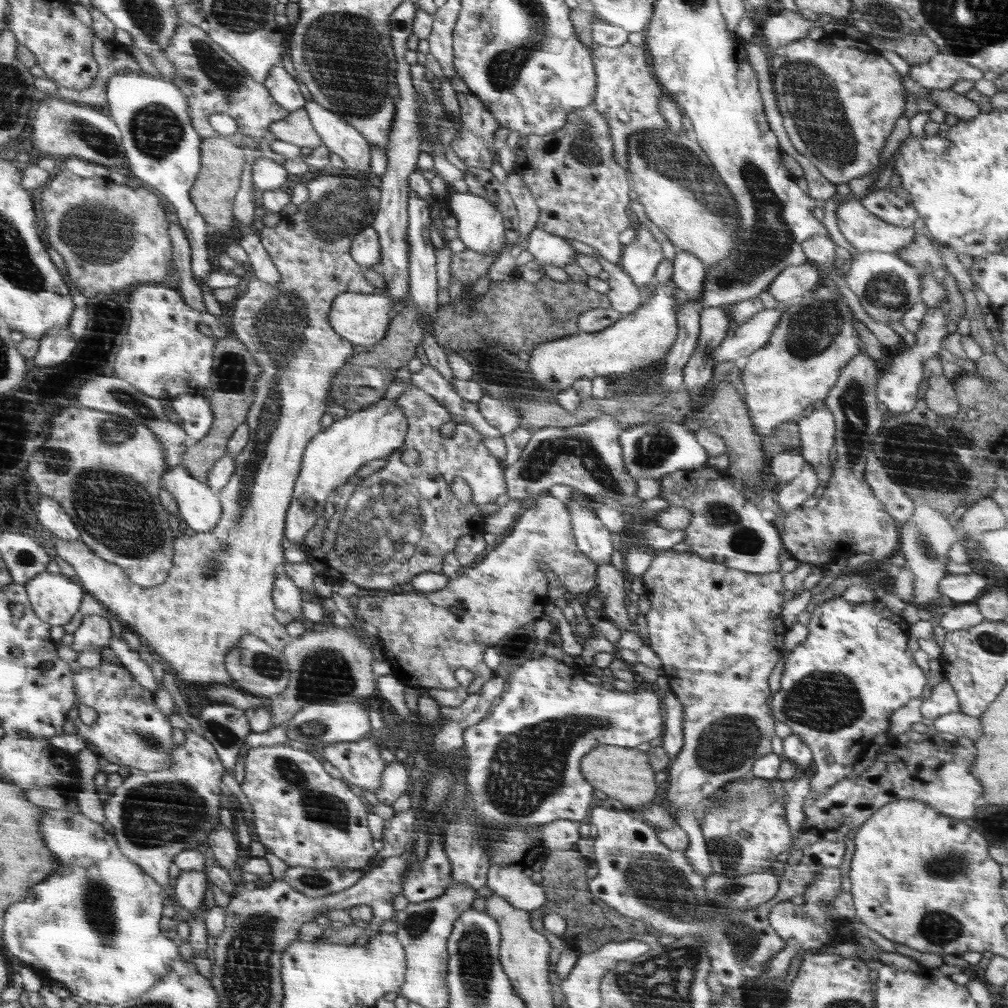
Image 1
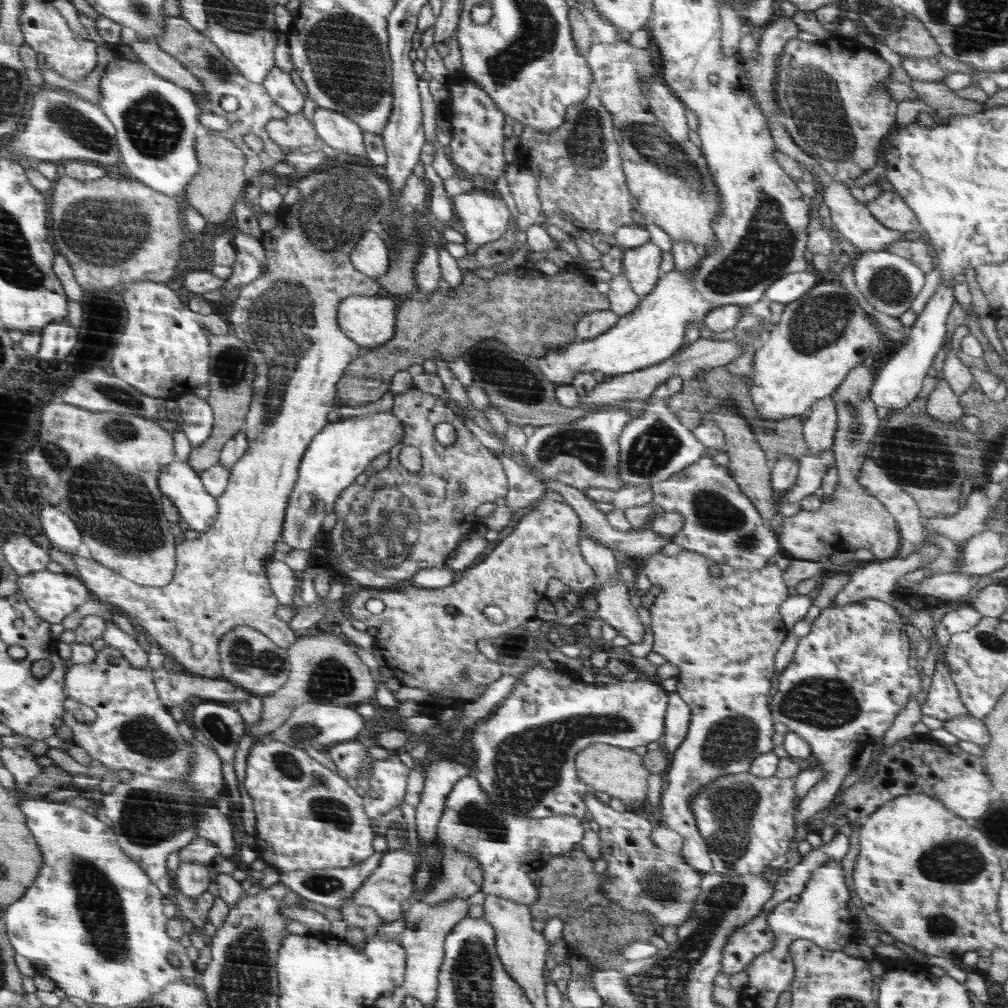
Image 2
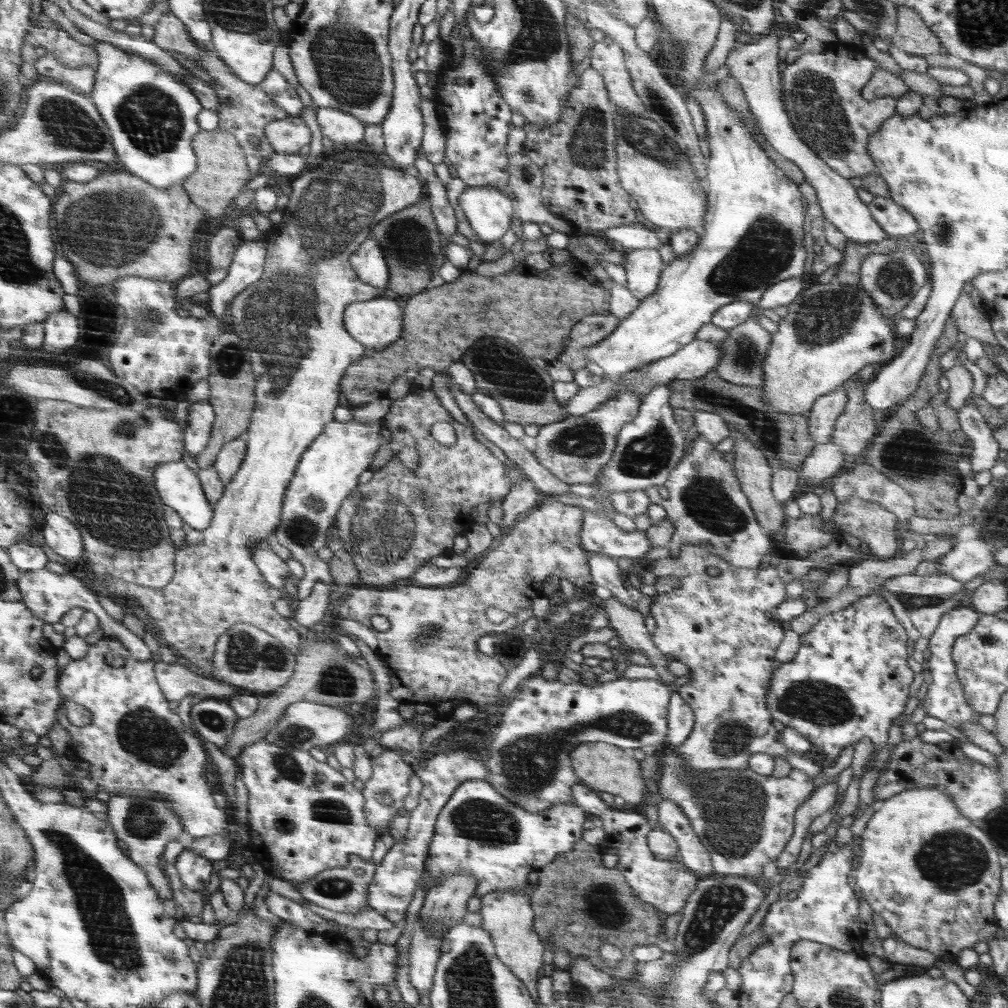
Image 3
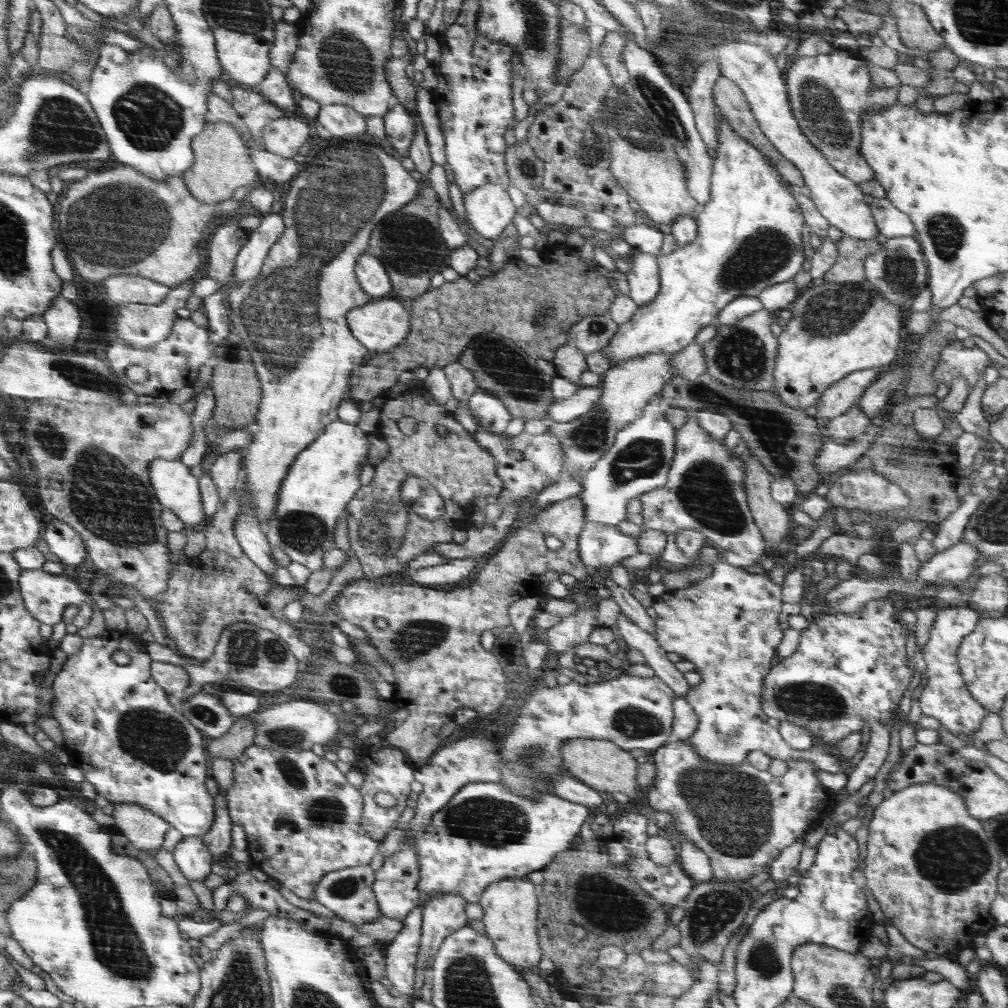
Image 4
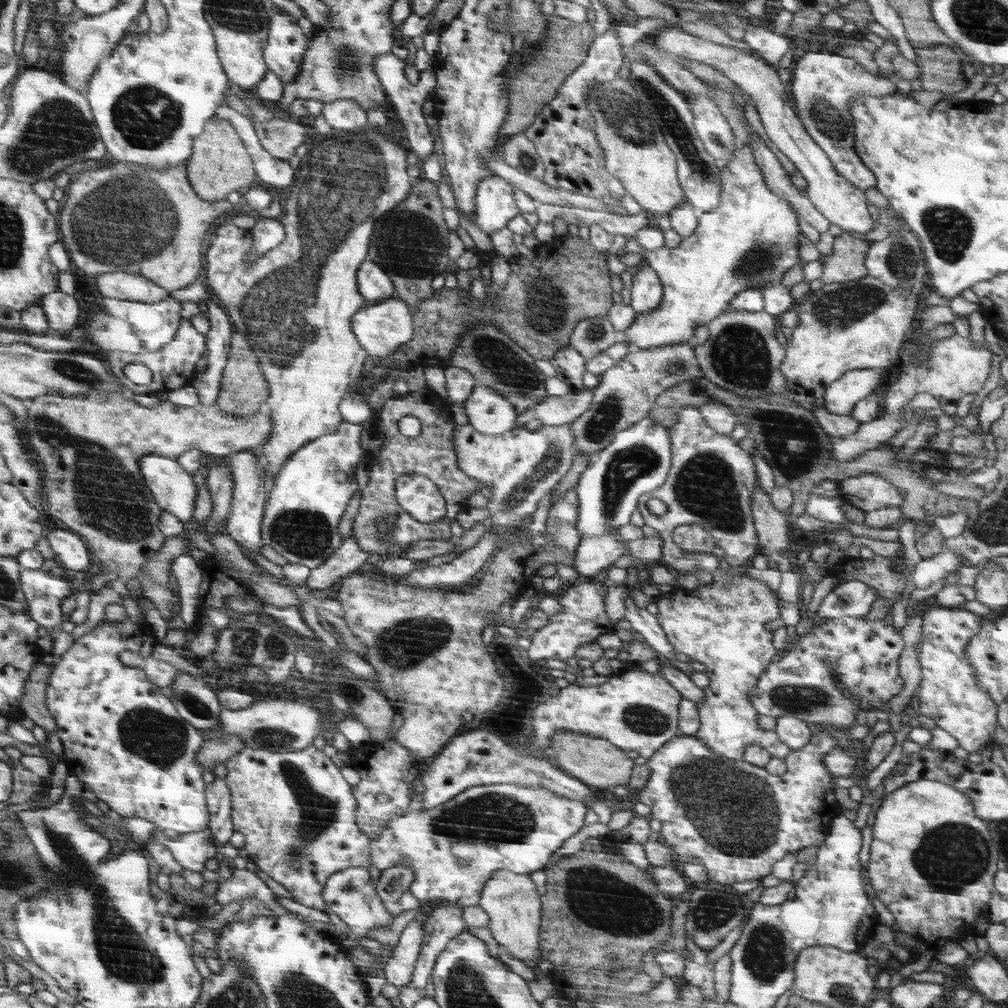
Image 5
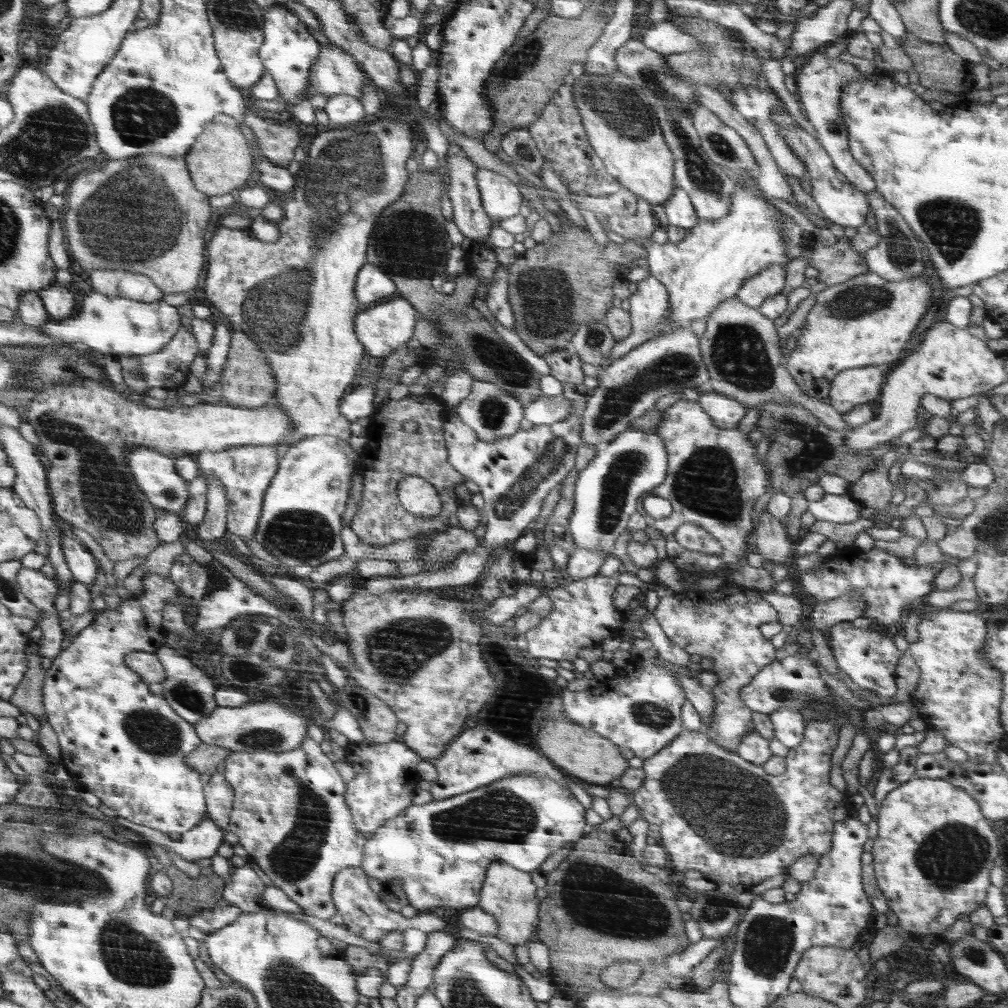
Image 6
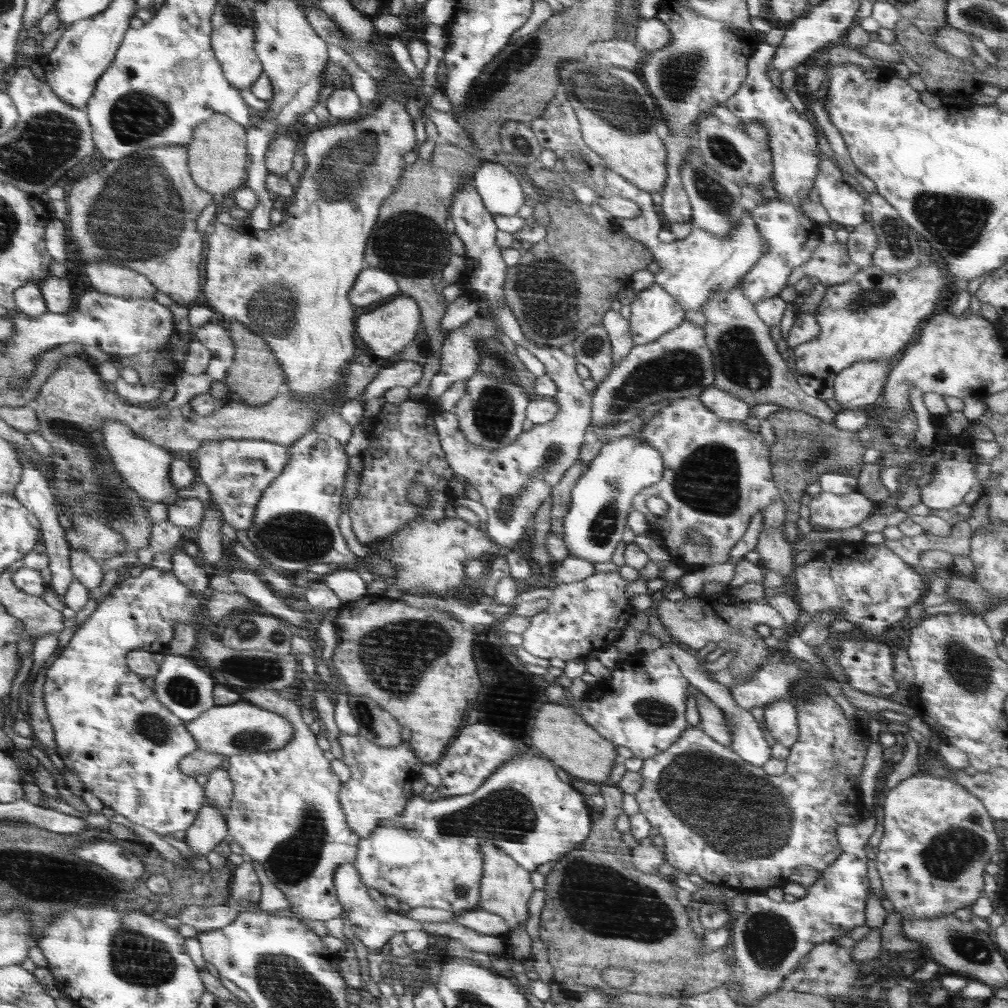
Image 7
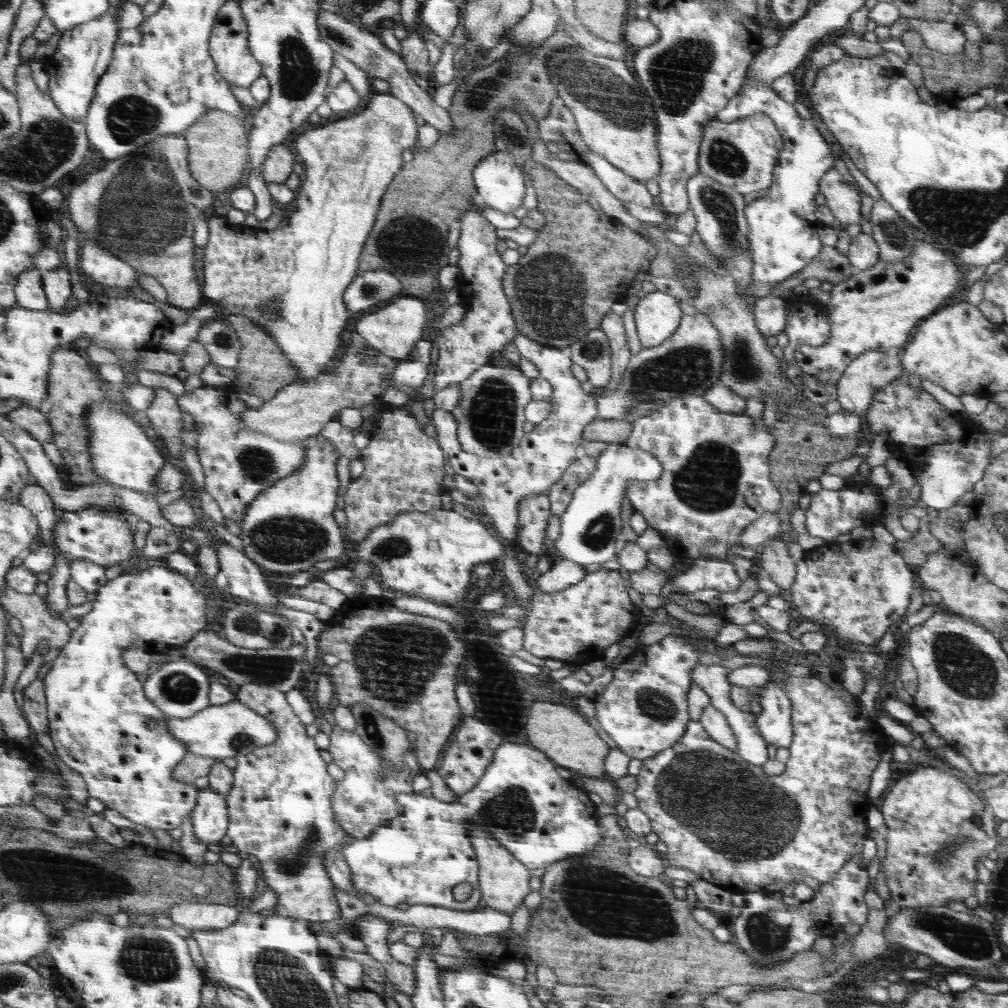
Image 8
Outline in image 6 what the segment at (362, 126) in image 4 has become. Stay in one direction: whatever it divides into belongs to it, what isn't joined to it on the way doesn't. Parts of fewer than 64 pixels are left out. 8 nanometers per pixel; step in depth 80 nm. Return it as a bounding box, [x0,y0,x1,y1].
[323,94,365,127]

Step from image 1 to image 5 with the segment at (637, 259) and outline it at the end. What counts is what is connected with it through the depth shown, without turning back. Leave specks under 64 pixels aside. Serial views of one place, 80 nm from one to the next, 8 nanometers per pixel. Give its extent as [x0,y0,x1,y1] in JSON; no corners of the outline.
[627,260,663,315]

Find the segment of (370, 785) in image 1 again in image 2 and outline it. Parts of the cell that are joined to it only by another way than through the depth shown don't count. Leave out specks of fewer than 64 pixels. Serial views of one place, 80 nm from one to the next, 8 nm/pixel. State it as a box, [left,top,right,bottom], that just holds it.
[325,740,372,780]

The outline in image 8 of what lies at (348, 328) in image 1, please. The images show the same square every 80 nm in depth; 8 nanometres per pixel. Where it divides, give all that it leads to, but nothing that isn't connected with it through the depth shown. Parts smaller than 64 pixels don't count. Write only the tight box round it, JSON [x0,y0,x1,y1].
[356,295,426,361]

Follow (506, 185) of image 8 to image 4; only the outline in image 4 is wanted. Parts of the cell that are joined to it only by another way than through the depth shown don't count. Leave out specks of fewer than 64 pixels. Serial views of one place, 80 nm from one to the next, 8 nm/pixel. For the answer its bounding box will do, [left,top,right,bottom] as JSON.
[463,184,516,240]

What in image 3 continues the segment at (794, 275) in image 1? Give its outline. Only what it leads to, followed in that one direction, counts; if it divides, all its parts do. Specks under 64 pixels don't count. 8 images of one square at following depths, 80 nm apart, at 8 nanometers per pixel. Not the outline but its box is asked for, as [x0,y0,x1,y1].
[756,277,813,309]

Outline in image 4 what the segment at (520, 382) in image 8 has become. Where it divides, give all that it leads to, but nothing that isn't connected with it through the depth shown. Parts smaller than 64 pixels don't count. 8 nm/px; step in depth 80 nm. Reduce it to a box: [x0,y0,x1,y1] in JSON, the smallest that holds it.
[466,389,512,434]

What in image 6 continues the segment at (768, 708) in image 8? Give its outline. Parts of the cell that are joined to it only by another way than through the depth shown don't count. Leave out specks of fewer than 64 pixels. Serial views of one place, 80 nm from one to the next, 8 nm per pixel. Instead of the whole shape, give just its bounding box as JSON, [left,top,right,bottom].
[768,709,807,750]

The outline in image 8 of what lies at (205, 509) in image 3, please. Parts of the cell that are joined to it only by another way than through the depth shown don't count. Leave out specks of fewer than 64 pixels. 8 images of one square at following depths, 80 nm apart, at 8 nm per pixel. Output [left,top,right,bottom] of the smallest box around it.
[87,405,166,495]

